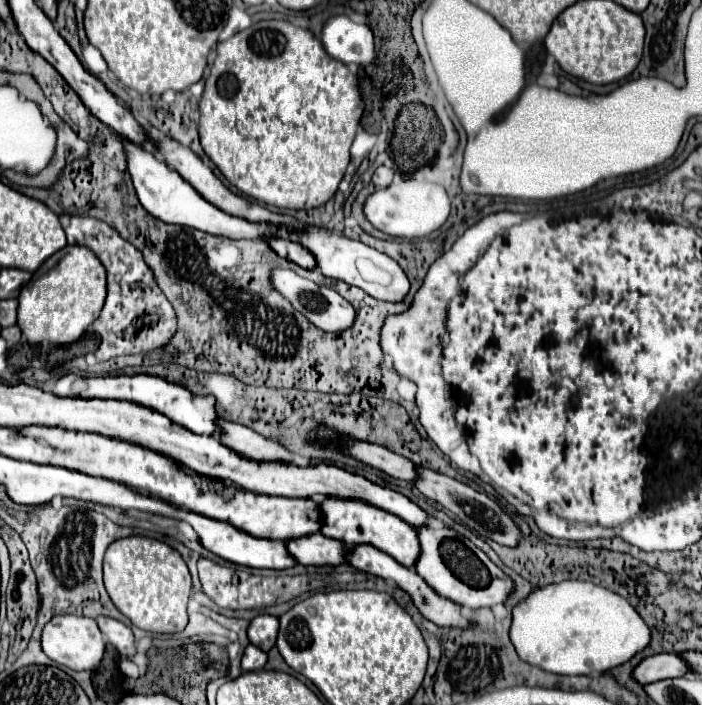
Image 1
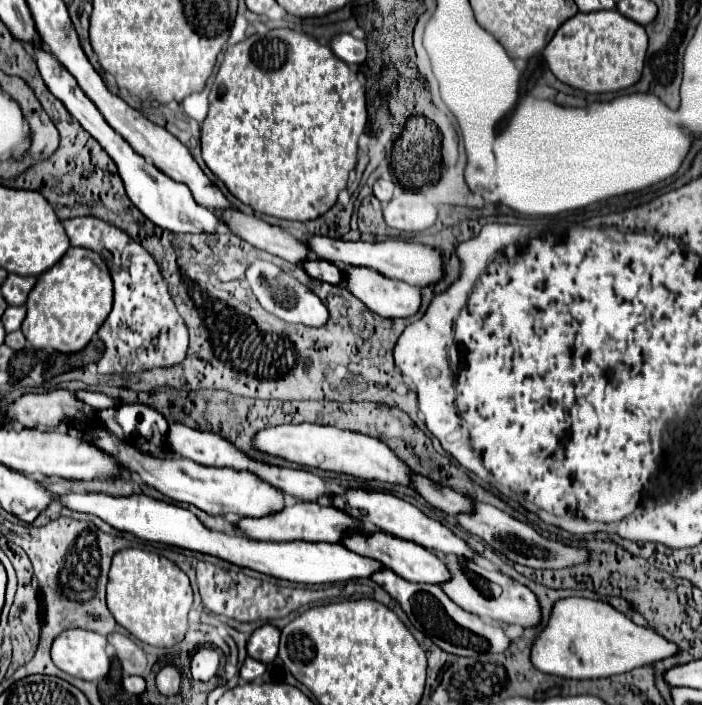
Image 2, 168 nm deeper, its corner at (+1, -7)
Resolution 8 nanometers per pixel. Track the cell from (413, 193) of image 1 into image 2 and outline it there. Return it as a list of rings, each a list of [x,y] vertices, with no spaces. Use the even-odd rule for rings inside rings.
[[[404,190],[394,194],[382,208],[386,226],[400,232],[422,232],[434,226],[438,208],[420,192]]]

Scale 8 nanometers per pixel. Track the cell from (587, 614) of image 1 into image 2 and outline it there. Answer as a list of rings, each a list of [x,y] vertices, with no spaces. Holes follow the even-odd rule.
[[[570,596],[554,604],[554,608],[550,610],[548,624],[532,642],[530,656],[534,668],[538,668],[540,672],[572,680],[592,680],[624,674],[638,666],[668,658],[676,652],[676,644],[658,636],[650,628],[634,624],[622,612],[610,608],[610,604],[606,604],[604,600]]]

